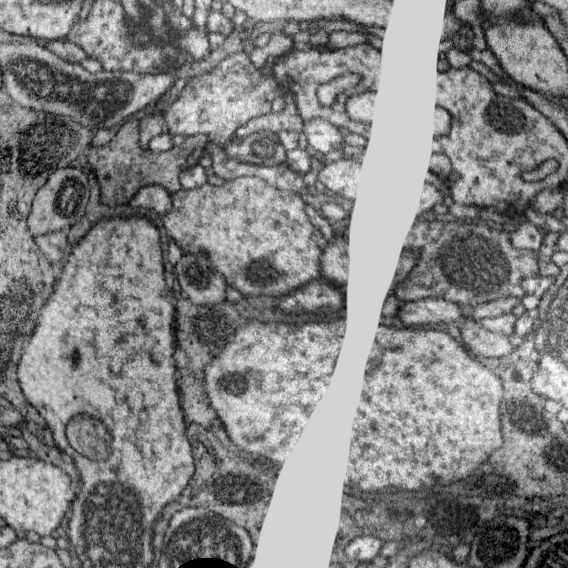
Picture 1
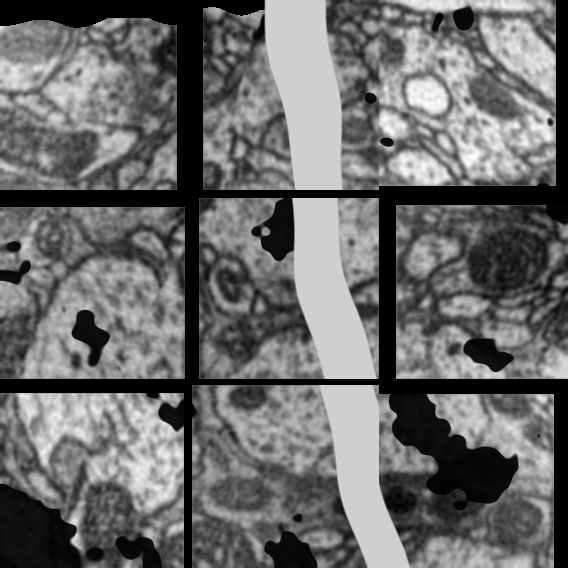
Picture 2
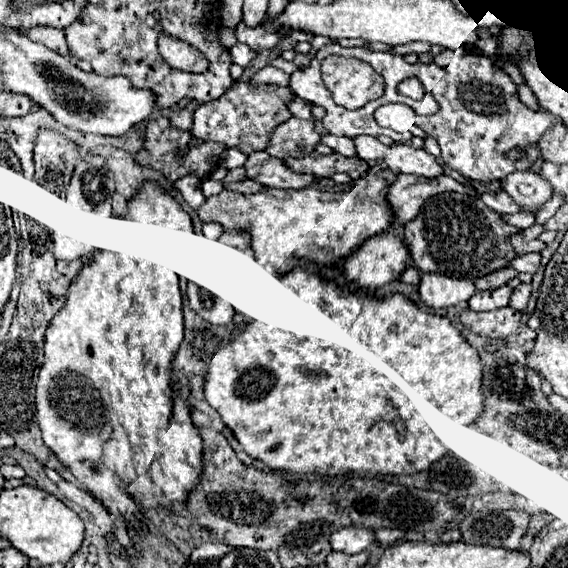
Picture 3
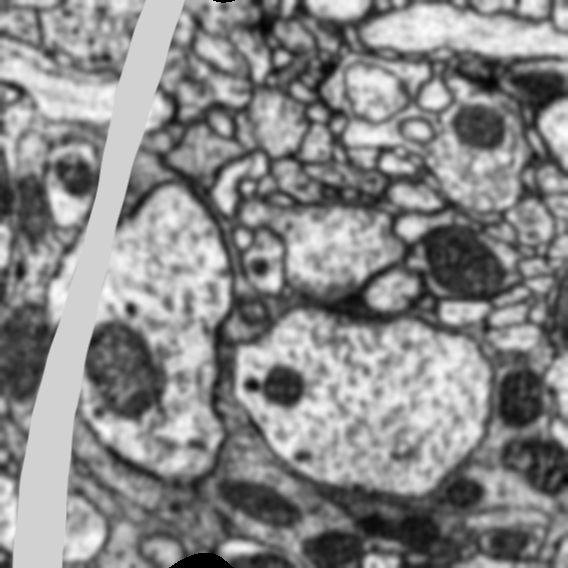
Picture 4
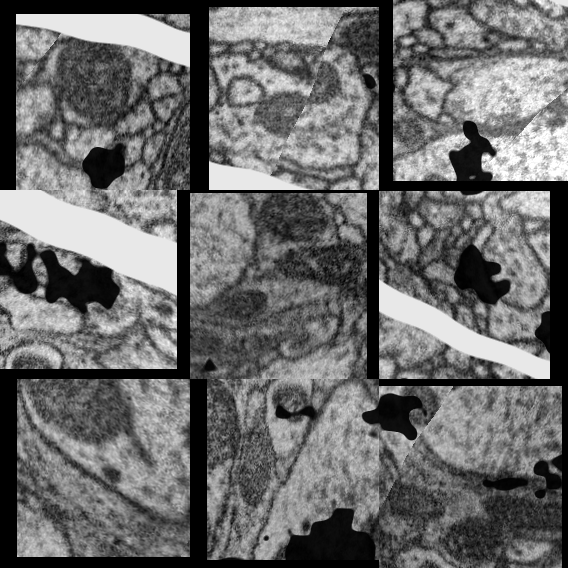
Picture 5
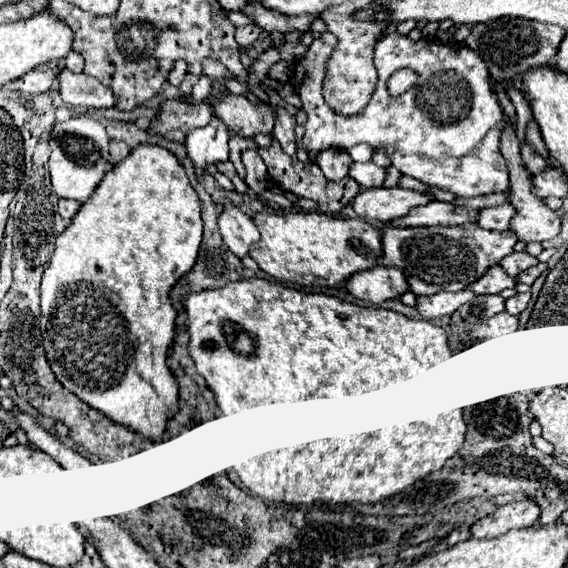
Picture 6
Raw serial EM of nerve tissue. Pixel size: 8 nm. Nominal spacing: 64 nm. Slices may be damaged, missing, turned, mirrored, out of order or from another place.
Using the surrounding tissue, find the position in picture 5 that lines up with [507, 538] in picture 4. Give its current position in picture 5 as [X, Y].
[301, 338]

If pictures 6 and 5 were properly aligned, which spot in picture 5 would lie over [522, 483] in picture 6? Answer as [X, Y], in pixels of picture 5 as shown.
[324, 286]

